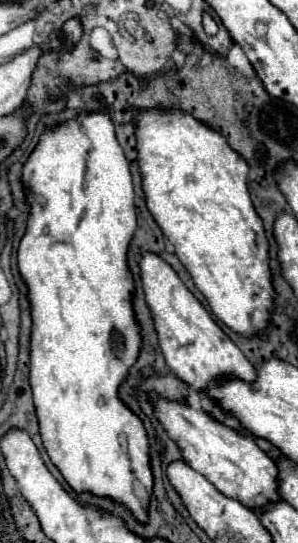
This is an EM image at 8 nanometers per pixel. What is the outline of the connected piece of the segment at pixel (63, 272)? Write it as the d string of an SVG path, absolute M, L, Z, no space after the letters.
M81 113L77 119L67 121L61 127L47 129L41 135L41 141L37 149L31 153L23 167L23 185L27 191L27 199L31 205L29 225L21 239L17 259L19 259L19 273L25 279L29 287L29 301L31 301L31 315L33 315L33 331L31 331L31 391L33 391L33 403L39 419L39 433L43 447L47 449L49 459L53 465L61 471L65 481L71 485L75 493L93 493L101 497L109 497L117 501L119 505L127 507L129 513L137 519L137 523L147 523L147 499L151 499L151 487L153 487L153 471L151 471L151 445L145 431L143 421L139 415L135 415L121 399L119 399L119 385L129 377L129 369L139 357L141 349L141 327L135 319L133 309L133 295L135 295L135 283L133 275L127 267L127 251L131 243L131 235L137 227L135 217L135 205L133 205L133 183L129 173L129 163L115 139L113 121L105 113Z

